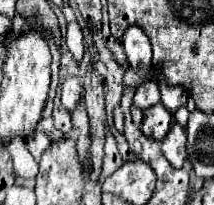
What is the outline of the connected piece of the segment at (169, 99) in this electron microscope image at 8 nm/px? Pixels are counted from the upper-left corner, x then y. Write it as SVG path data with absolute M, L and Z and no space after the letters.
M159 78L157 80L159 88L161 88L161 102L165 108L169 108L171 112L175 112L181 104L187 102L187 92L183 86L169 86L165 82L165 78Z

